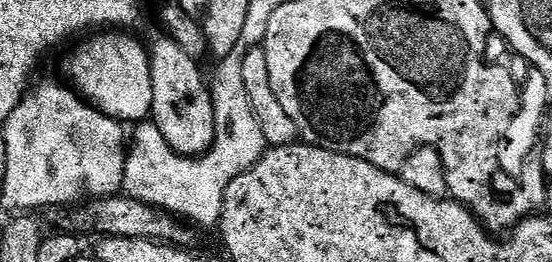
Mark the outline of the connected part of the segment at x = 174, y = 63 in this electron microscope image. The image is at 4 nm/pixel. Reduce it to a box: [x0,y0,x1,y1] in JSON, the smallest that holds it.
[151,36,217,159]

